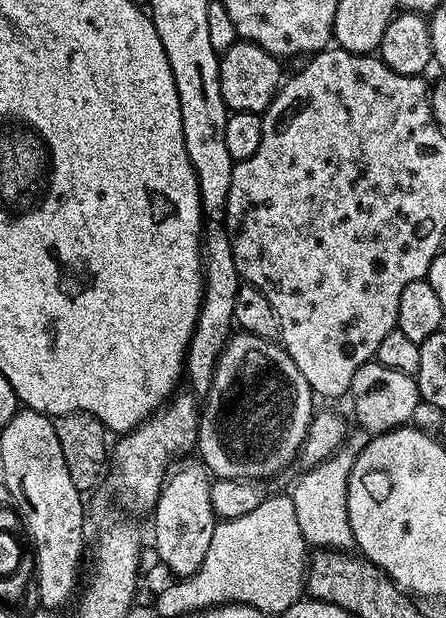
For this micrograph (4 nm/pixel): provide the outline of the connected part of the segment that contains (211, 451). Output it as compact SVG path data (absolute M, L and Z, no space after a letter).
M237 332L229 337L228 345L218 359L208 396L202 401L200 434L196 440L199 460L213 478L267 482L267 477L278 476L291 461L299 458L314 416L312 401L314 394L310 383L306 383L302 371L294 367L294 359L290 359L283 344L267 341L253 333Z

